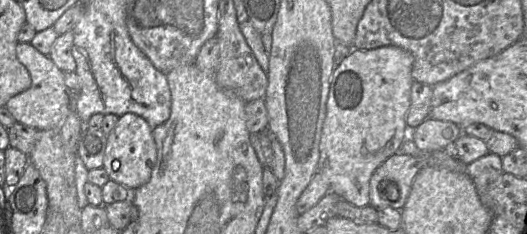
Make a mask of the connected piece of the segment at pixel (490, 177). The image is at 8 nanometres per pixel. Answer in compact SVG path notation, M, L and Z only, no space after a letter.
M489 152L468 164L466 173L472 179L481 203L492 212L492 188L503 173L502 157Z

